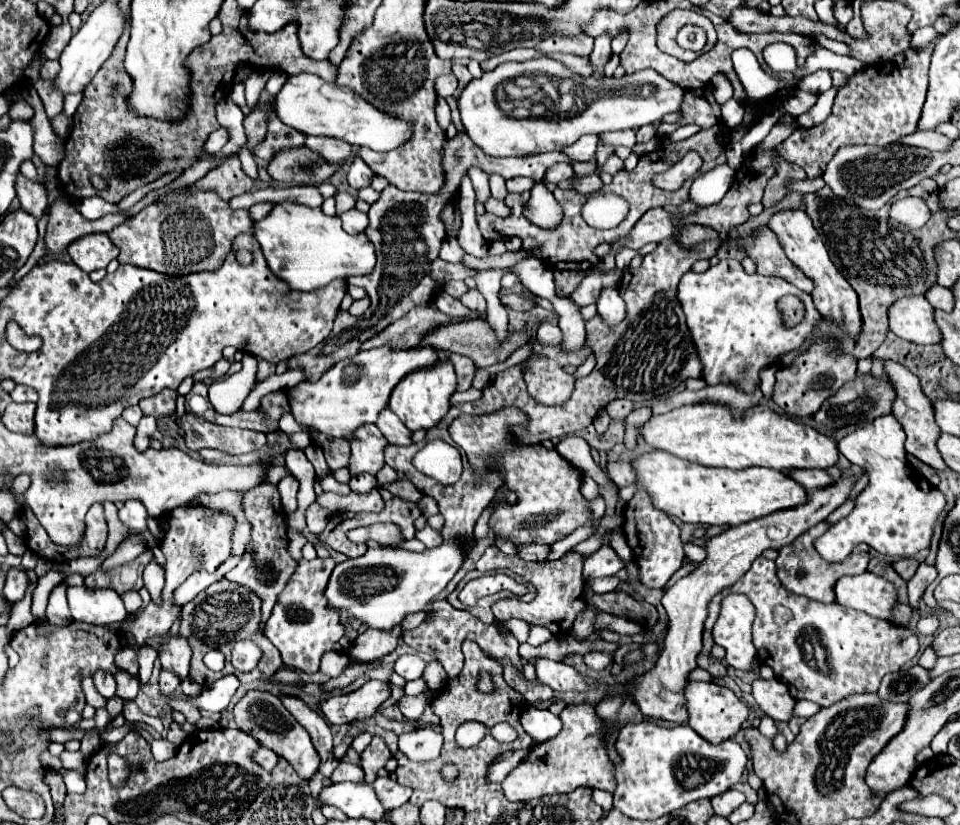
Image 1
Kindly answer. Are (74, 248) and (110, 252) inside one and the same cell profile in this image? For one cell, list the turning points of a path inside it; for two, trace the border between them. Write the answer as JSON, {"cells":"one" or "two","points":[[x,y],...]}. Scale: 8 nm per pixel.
{"cells":"one","points":[[98,247]]}

